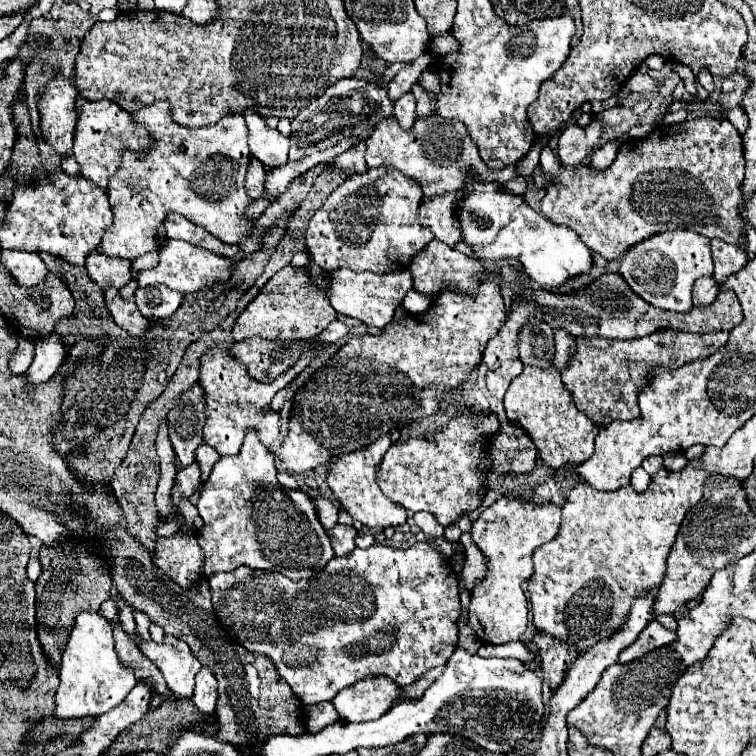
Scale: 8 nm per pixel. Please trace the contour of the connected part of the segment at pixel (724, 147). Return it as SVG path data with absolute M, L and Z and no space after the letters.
M696 117L678 125L658 125L648 137L622 143L614 163L600 173L588 167L562 169L548 146L541 151L539 163L554 179L554 187L548 187L542 199L542 213L550 221L574 229L592 251L608 261L646 237L678 227L724 239L748 253L748 223L742 217L740 191L744 179L742 137L728 119Z

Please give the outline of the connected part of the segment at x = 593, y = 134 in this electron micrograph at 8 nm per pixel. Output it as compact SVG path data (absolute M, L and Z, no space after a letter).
M592 117L586 127L580 127L578 123L566 125L558 135L558 159L562 159L562 165L584 163L586 157L600 147L602 129L604 125L598 117Z

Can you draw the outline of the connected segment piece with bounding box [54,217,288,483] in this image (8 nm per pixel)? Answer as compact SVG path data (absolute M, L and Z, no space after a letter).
M288 217L280 219L266 235L260 251L246 255L238 261L232 271L232 279L226 285L214 285L212 289L202 289L200 293L190 293L184 297L180 309L166 319L152 319L152 329L144 337L134 337L120 329L106 311L104 295L98 285L94 285L84 271L84 289L76 295L76 311L70 319L56 327L64 341L74 345L80 339L96 339L108 335L108 343L98 359L82 363L78 371L64 383L66 395L62 401L64 423L54 431L54 447L62 451L70 469L86 483L110 483L114 469L122 463L128 443L134 435L136 423L142 409L154 401L164 389L190 341L198 339L202 333L218 325L226 315L230 315L240 297L254 285L262 275L272 251L284 237L288 227Z

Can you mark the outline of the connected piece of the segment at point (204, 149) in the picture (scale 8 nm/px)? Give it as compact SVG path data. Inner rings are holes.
M156 101L132 117L150 129L156 145L144 157L126 151L122 167L114 177L110 177L108 199L114 213L114 225L102 237L100 249L106 255L130 261L138 255L158 251L164 241L166 215L172 211L204 227L224 243L234 245L248 239L254 221L246 219L244 211L254 199L250 199L244 189L246 169L250 163L244 117L230 115L202 129L188 129L176 125L168 117L168 105L164 101Z

